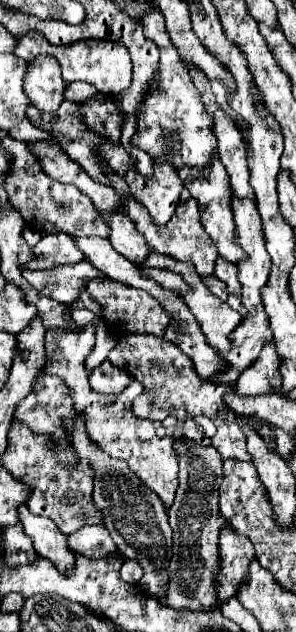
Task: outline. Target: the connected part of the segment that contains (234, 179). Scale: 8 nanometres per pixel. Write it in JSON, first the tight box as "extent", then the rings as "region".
{"extent":[187,66,255,198],"region":[[[187,66],[191,70],[191,78],[195,88],[205,96],[205,104],[209,112],[213,114],[213,130],[217,138],[217,150],[219,150],[219,160],[223,162],[227,174],[229,174],[229,184],[231,190],[237,198],[255,198],[253,188],[249,184],[249,168],[245,160],[245,144],[241,138],[239,128],[235,122],[215,104],[211,86],[207,78],[203,78],[203,70],[195,70],[195,66]]]}

